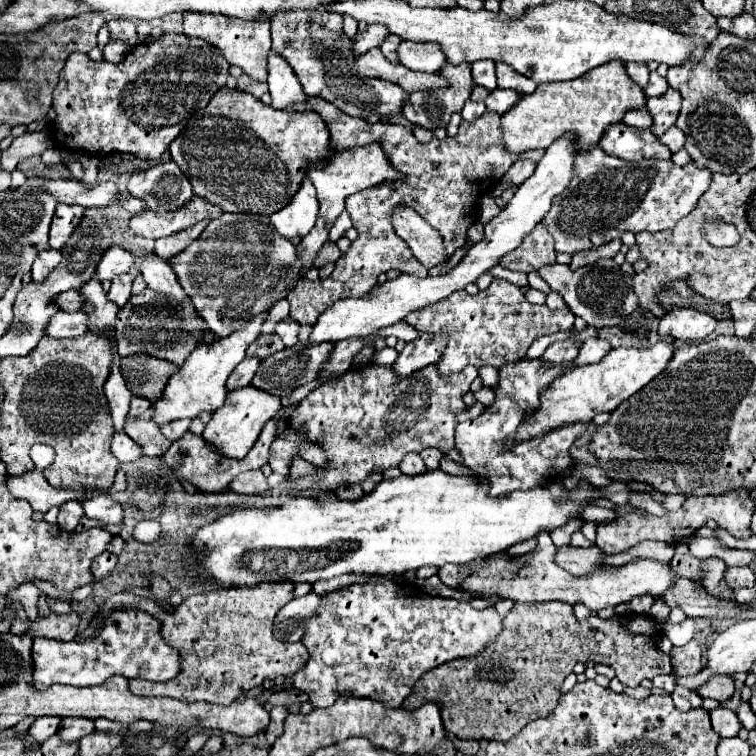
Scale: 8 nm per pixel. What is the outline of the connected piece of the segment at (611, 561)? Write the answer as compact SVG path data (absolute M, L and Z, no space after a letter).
M641 541L639 545L635 545L633 549L619 553L619 555L605 554L605 563L608 565L629 565L637 559L653 559L653 561L661 561L661 563L669 563L675 555L675 545L669 543L661 543L661 541Z

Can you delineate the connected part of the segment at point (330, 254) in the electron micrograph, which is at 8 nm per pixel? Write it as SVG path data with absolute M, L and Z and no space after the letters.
M327 241L321 249L319 249L319 253L317 253L317 257L315 257L315 263L313 263L313 267L323 267L327 261L337 261L341 257L341 251L339 251L339 247L333 243L333 241Z

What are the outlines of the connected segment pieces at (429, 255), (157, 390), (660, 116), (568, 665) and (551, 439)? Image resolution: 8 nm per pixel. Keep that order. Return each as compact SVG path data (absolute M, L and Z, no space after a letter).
M397 205L391 219L395 233L409 245L415 259L423 263L427 269L433 269L449 261L449 255L443 247L443 237L419 213L403 205Z
M135 353L121 359L123 377L131 377L125 379L129 391L137 397L147 397L151 401L157 401L161 397L165 383L175 371L177 371L175 363L145 353Z
M667 89L661 97L649 97L647 99L647 111L653 117L653 133L661 137L669 127L675 125L681 109L681 95L677 89Z
M552 601L539 605L521 605L517 603L509 615L503 619L503 631L493 639L479 655L463 657L449 661L433 671L427 671L413 687L411 695L403 701L401 707L413 711L425 703L437 703L441 707L443 727L449 733L455 733L461 739L495 739L509 741L515 737L529 721L549 715L555 701L559 701L559 685L571 673L575 663L603 663L615 669L617 679L625 687L637 687L643 679L653 679L663 673L671 673L671 659L655 644L658 639L658 624L649 615L631 613L620 618L620 625L613 621L603 621L597 615L591 615L585 621L577 621L573 607L567 603Z
M589 339L583 345L583 351L579 351L579 357L569 367L553 367L549 363L541 363L541 359L521 359L517 363L509 363L499 369L499 385L495 389L495 403L487 407L485 413L481 413L473 421L459 423L455 429L455 447L463 455L463 465L473 469L479 479L485 479L491 483L493 495L503 495L517 489L537 487L541 483L547 483L551 479L557 479L561 471L571 469L573 461L569 457L569 449L573 441L585 431L585 423L575 423L545 435L539 435L531 441L519 443L513 449L505 447L505 439L509 435L515 435L515 429L525 421L525 415L533 411L539 403L539 393L549 387L549 381L553 381L557 375L561 375L565 369L577 367L577 365L591 365L599 363L607 353L611 351L609 343L603 339Z

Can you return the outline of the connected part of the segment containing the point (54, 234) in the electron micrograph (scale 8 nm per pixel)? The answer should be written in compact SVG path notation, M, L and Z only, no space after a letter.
M61 203L57 205L53 221L51 221L51 233L49 233L51 249L61 251L67 245L69 237L77 229L81 217L83 217L83 207L79 207L79 205L61 205Z

